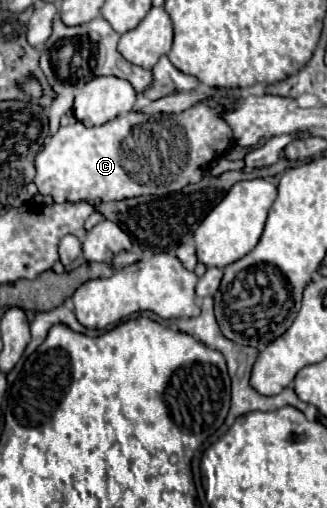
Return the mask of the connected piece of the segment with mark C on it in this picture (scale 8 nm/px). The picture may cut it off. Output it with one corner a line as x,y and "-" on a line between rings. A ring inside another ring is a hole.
193,104
191,108
179,114
137,114
127,112
119,114
117,118
101,124
101,126
85,126
83,122
69,124
59,128
59,132
49,140
47,146
35,158
35,184
41,194
53,196
55,202
111,202
111,200
125,200
143,194
157,194
163,196
167,192
179,192
185,184
199,182
207,170
211,160
223,156
223,152
233,144
233,132
225,120
217,114
215,108
207,104

